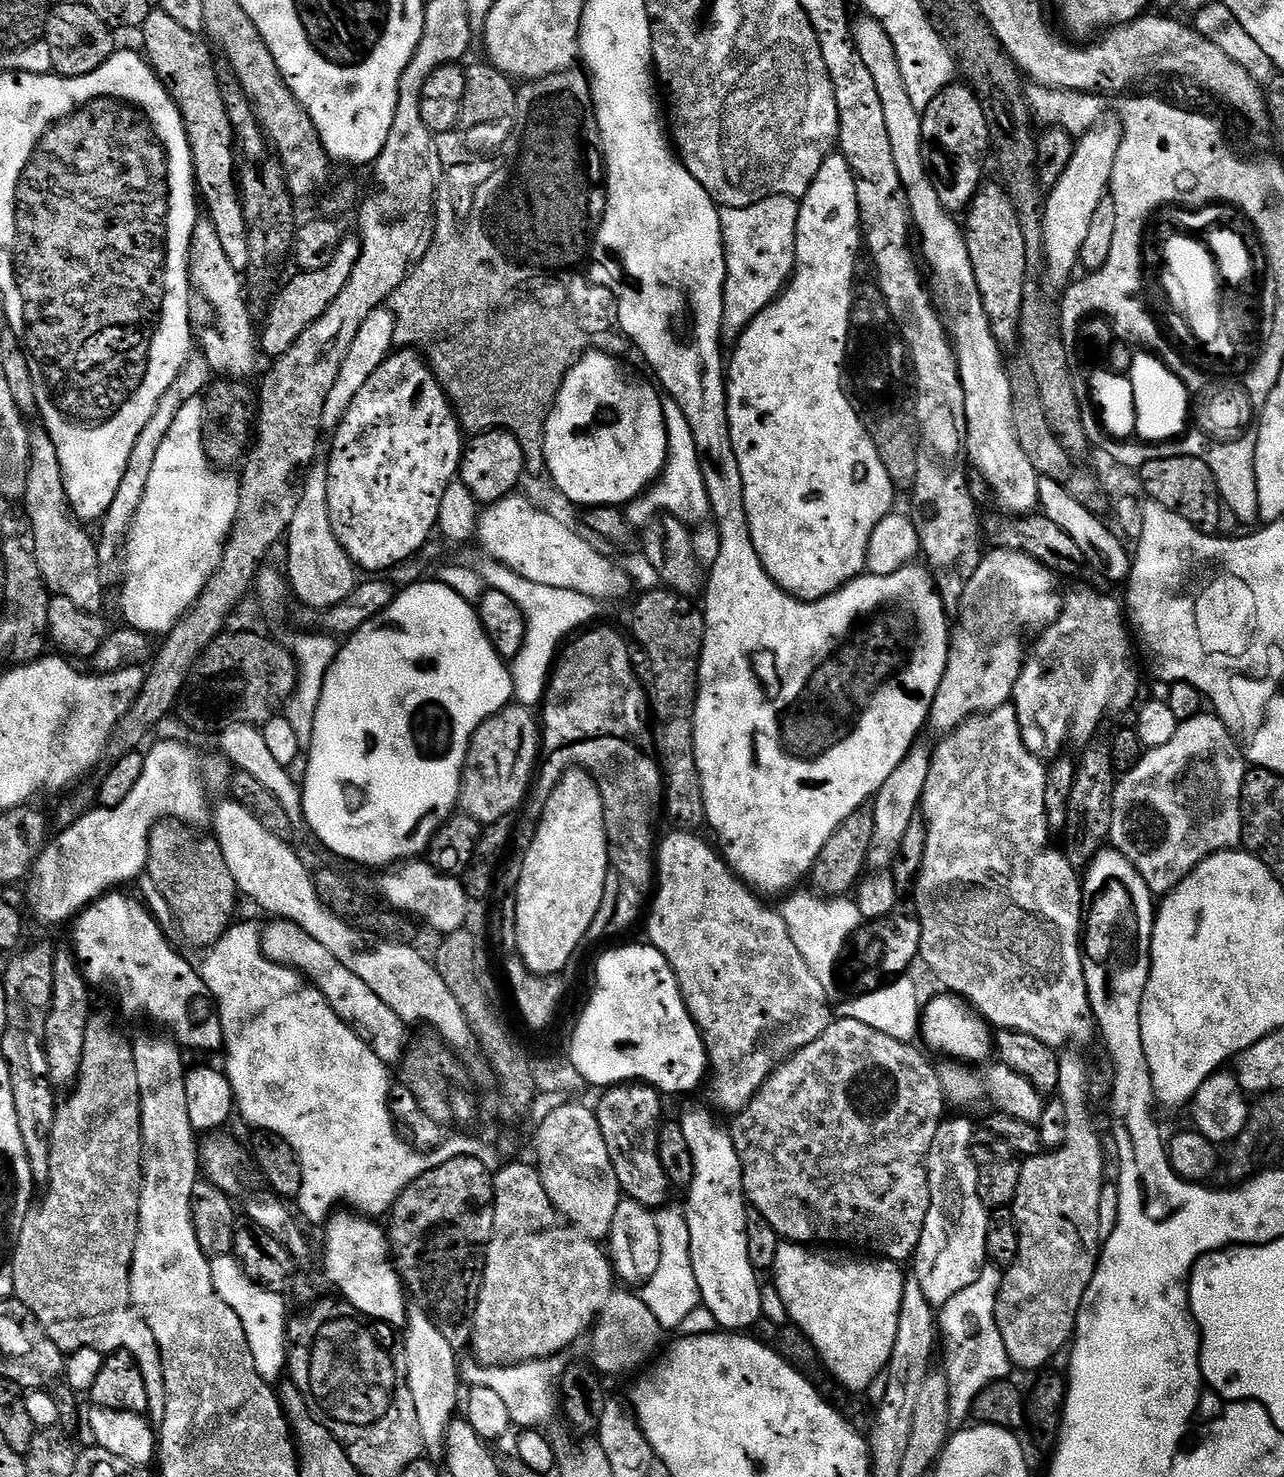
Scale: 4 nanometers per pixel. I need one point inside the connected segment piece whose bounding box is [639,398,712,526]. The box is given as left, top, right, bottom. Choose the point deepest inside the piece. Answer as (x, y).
(680, 491)

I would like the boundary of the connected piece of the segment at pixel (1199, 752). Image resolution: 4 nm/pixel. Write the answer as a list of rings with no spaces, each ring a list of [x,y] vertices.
[[[1201,714],[1177,723],[1174,738],[1166,742],[1166,746],[1147,749],[1141,755],[1140,760],[1128,772],[1123,773],[1115,781],[1115,788],[1112,794],[1112,813],[1110,814],[1110,830],[1108,840],[1111,847],[1123,856],[1134,858],[1134,865],[1138,874],[1146,882],[1146,886],[1154,894],[1167,894],[1176,888],[1208,856],[1213,856],[1219,852],[1227,852],[1235,849],[1242,841],[1242,814],[1240,813],[1240,795],[1242,794],[1242,782],[1244,775],[1250,770],[1244,759],[1243,752],[1240,751],[1239,744],[1230,733],[1228,727],[1220,721],[1215,714]]]

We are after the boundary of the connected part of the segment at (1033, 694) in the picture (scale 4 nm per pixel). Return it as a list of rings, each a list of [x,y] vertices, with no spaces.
[[[1092,592],[1088,596],[1088,605],[1084,608],[1085,617],[1080,616],[1083,608],[1082,601],[1074,601],[1072,608],[1065,607],[1055,623],[1049,624],[1039,633],[1040,641],[1033,646],[1032,653],[1027,653],[1010,697],[1023,744],[1041,762],[1047,761],[1047,756],[1058,755],[1060,747],[1068,739],[1080,744],[1079,746],[1091,744],[1097,739],[1096,731],[1099,730],[1100,723],[1107,716],[1116,716],[1119,712],[1126,711],[1135,702],[1136,691],[1140,688],[1136,668],[1132,665],[1132,644],[1128,641],[1129,629],[1126,627],[1121,605],[1119,608],[1110,597]]]

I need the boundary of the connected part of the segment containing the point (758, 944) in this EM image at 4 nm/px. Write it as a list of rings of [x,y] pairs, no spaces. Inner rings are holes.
[[[672,830],[664,841],[659,841],[658,847],[654,852],[654,877],[656,876],[656,897],[650,900],[648,912],[648,936],[652,947],[657,948],[670,962],[670,966],[676,975],[676,981],[680,987],[682,998],[690,1010],[693,1022],[699,1026],[701,1034],[704,1036],[704,1045],[708,1051],[708,1066],[710,1069],[710,1084],[712,1080],[712,1100],[711,1103],[717,1109],[735,1114],[741,1111],[752,1100],[754,1094],[765,1083],[763,1078],[758,1076],[758,1066],[766,1066],[766,1022],[774,1022],[774,1016],[766,1020],[766,1000],[762,1000],[762,992],[774,992],[776,982],[782,982],[782,968],[805,968],[805,959],[798,952],[794,941],[790,938],[790,932],[787,929],[786,922],[783,920],[781,913],[774,910],[771,912],[763,904],[761,897],[749,885],[745,884],[731,868],[728,867],[727,861],[715,847],[711,848],[706,841],[692,830]]]

